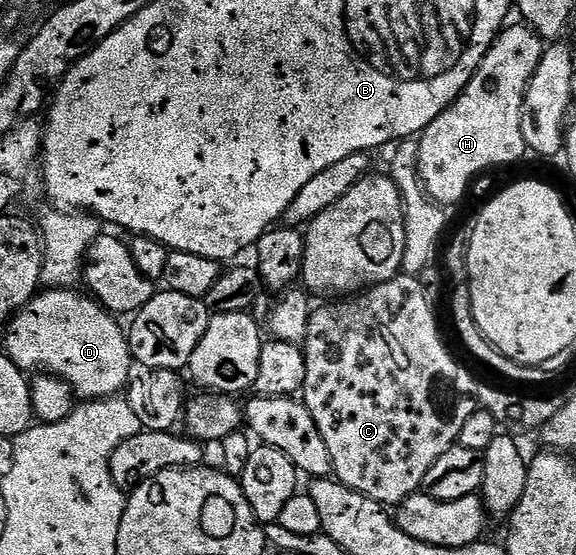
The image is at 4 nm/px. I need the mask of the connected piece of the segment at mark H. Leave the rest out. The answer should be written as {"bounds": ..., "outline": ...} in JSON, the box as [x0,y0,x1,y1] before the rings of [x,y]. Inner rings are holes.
{"bounds":[416,24,546,208],"outline":[[[527,24],[520,26],[505,25],[496,35],[496,41],[486,52],[474,76],[466,84],[466,88],[456,100],[439,114],[419,135],[420,159],[416,167],[420,173],[420,182],[424,191],[445,208],[452,208],[468,194],[468,185],[475,174],[488,170],[491,166],[508,166],[526,154],[528,145],[522,136],[522,104],[526,96],[526,88],[542,60],[546,46],[539,34]]]}

